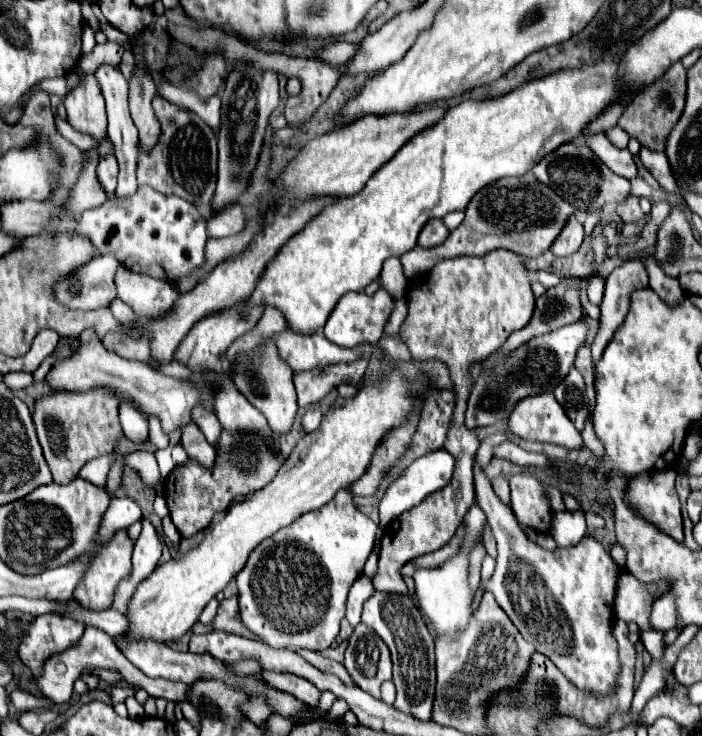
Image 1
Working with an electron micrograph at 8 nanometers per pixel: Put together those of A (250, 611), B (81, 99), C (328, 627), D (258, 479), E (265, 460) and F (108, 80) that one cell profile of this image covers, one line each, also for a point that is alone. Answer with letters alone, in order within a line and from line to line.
A C
B
D E
F

